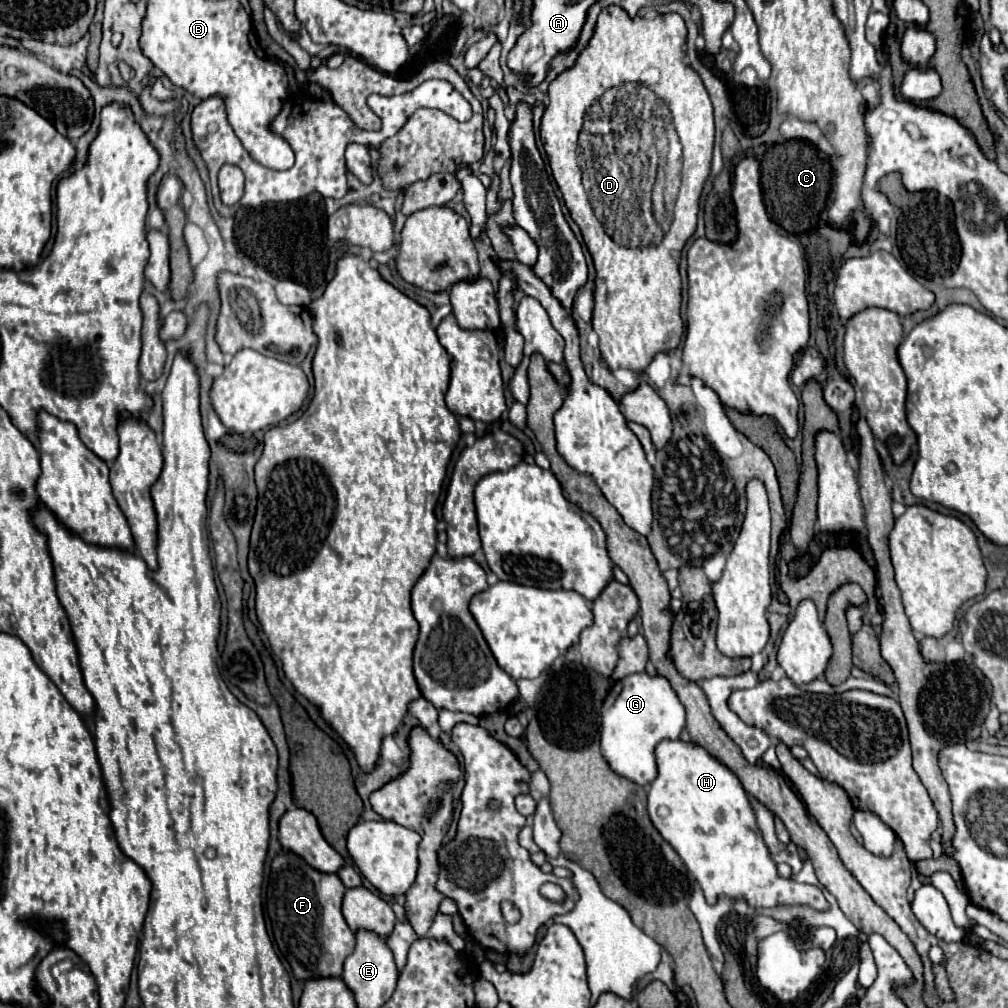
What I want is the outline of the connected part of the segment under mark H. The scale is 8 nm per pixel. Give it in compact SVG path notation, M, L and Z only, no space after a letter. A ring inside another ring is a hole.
M664 740L656 748L656 762L658 762L658 778L648 788L648 814L656 830L662 838L678 852L682 862L686 864L688 872L700 882L706 902L716 902L718 896L728 896L734 900L742 900L754 908L776 908L776 906L790 906L790 904L804 904L816 910L826 910L830 904L824 898L818 886L798 884L788 878L778 876L776 862L772 860L762 832L756 826L756 816L746 796L746 790L740 786L740 780L716 758L712 758L704 748L692 742L682 740ZM660 808L668 808L668 816L660 816Z

